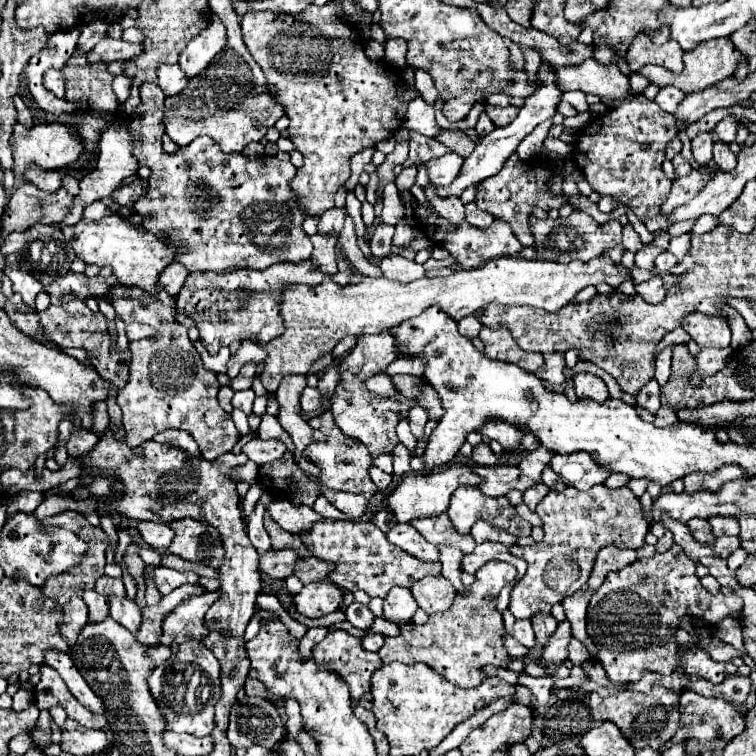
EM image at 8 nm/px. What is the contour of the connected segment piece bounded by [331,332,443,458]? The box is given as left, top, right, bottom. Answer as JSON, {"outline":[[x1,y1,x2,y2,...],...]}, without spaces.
{"outline":[[383,332,379,336,371,336,371,334,361,336,357,346,339,364,341,376,339,376,339,384,335,388,335,394,331,398,331,412,333,412,339,428,347,436,365,444,373,458,393,452,393,448,399,444,399,438,395,434,395,426,401,420,407,420,409,410,413,406,425,408,429,420,439,420,443,416,441,398,439,398,439,394,435,394,435,390,429,386,429,382,425,378,419,380,419,382,423,382,423,394,419,394,419,398,403,398,399,392,393,398,375,396,373,392,369,392,365,388,365,382,369,378,373,378,377,374,385,374,385,368,391,362,395,362,397,358,399,358,399,350,395,350,395,338,389,336,389,332]]}

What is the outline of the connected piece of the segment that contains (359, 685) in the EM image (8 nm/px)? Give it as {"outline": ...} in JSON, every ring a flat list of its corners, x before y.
{"outline":[[345,630,328,632,314,647,312,657,317,665,331,666,331,670,349,684,353,702,371,690,371,674,381,666,379,656,363,650,359,638,347,634]]}

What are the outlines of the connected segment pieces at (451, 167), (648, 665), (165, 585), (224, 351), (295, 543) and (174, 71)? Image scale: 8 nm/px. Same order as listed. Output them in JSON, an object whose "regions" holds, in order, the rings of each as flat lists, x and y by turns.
{"regions":[[[445,154,441,158,427,162,425,168,427,168,431,184,445,186,445,184,451,184,455,180,457,172,461,170,461,164,463,164,463,158,459,158,457,154]],[[671,546,665,554,655,554,653,558,635,560,619,572,609,572,605,582,593,592,589,608,587,608,587,634,599,648,599,662,603,664,607,676,613,682,637,682,643,672,657,674,673,674,677,668,677,652,679,644,675,642,675,630,679,628,679,620,683,616,697,618,699,624,719,624,727,614,741,610,735,608,743,604,737,594,711,594,703,590,699,578,695,576,697,564,685,556,679,546]],[[159,566,159,568,153,568,149,574,145,574,145,578,153,578,155,584,157,584,157,590,165,596,169,594,171,590,179,588,181,584,187,584,189,580,193,584,197,584,197,574,195,572,177,572,173,568,165,568,165,566]],[[199,339,194,342,194,347,197,352,199,352,201,358,203,358,203,366,205,366,207,370,211,370,211,372,215,372,215,374,225,372,227,362,229,362,229,347,222,347,217,356,209,356,209,353,205,350]],[[265,514,263,520,265,520,265,530,271,536,271,546,273,548,281,550,281,548,289,546,289,548,297,548,301,552,307,552,307,546,303,546,301,540,295,540,295,534,289,534,289,532,285,532,281,528,275,528,275,520,269,514]],[[163,64,163,66,159,66,157,78,159,78,157,84,161,86,165,96,179,94,189,82,189,78,183,76,183,72,181,72,181,68,177,64]]]}

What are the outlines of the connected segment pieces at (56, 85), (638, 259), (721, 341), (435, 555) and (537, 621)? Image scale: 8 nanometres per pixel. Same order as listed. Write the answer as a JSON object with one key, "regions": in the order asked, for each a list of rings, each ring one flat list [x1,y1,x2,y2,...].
{"regions":[[[47,70,47,74,43,74,43,86,47,86,55,96,65,98,65,78,61,70]],[[643,244,643,248,635,254,635,266,637,268,645,268,645,270,651,270,653,268,653,260,665,252,663,248,657,248,653,244]],[[699,312,687,314,683,318,683,330,703,348,703,346,715,346,715,348,727,348,731,342,731,330,725,318,721,316,705,316]],[[397,524,387,532,387,540,423,562,439,562,439,548,429,544,411,524]],[[539,612,539,614,533,616,531,622,533,622,537,644,539,646,545,646,547,644,547,638,551,638,551,632,555,632,555,628,557,628,557,620,551,614]]]}

